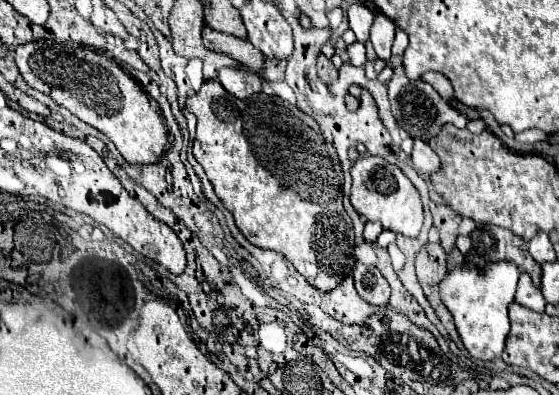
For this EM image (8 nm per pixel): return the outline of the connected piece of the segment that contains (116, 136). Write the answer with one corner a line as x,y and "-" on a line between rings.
42,39
20,45
16,65
30,87
50,95
78,119
102,131
128,163
150,165
164,155
168,131
162,115
154,111
142,87
102,51

